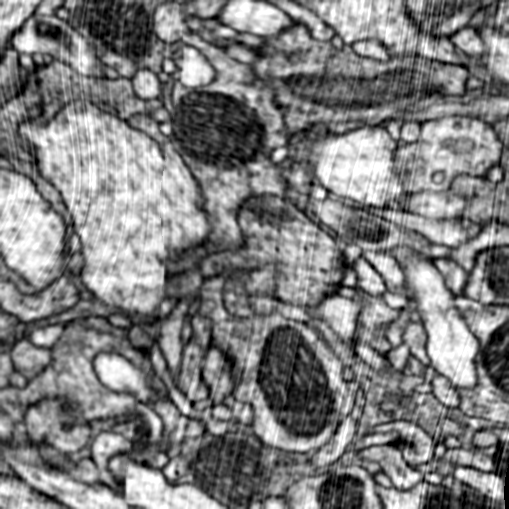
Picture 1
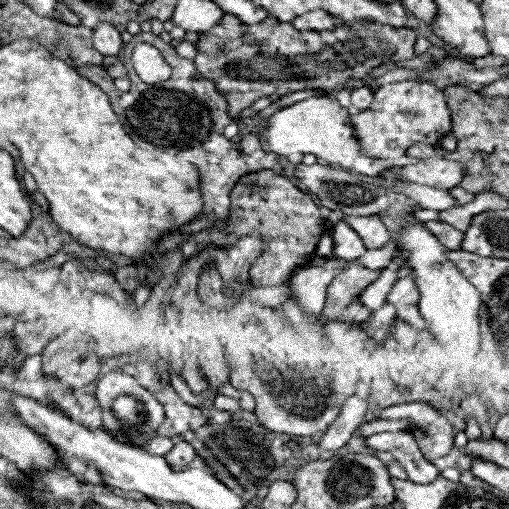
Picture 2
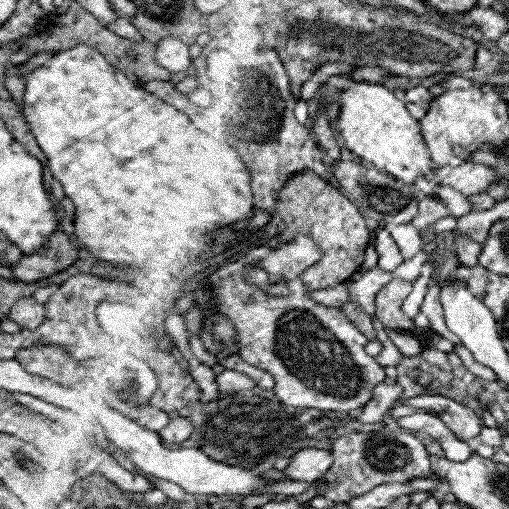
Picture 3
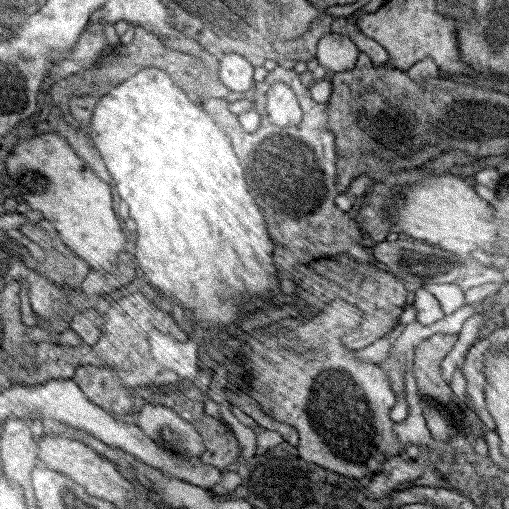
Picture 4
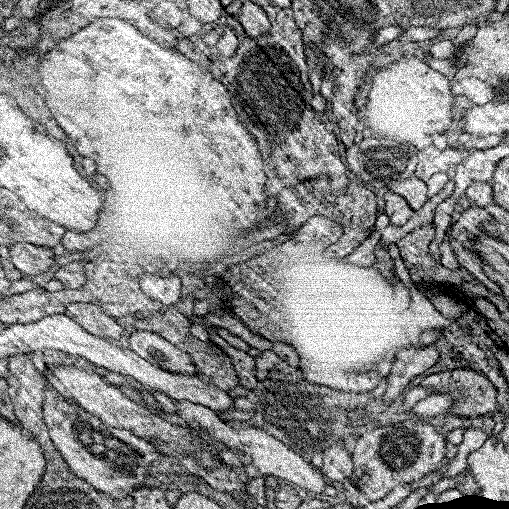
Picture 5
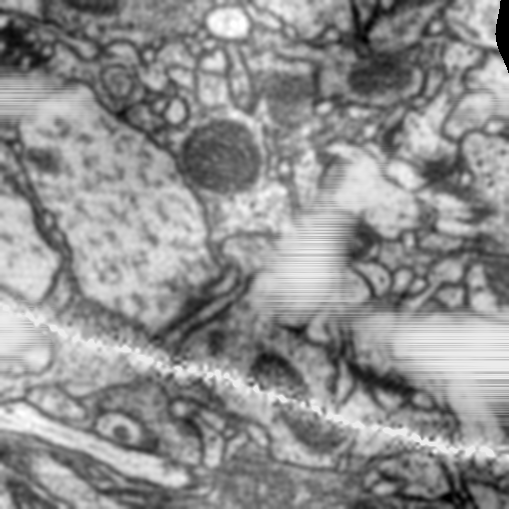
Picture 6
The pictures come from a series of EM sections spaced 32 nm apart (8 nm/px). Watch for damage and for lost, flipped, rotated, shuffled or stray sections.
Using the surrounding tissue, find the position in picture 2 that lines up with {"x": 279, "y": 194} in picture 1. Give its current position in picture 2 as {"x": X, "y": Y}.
{"x": 270, "y": 165}

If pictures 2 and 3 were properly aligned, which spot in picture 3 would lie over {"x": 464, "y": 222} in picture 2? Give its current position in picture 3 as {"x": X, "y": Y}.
{"x": 483, "y": 230}

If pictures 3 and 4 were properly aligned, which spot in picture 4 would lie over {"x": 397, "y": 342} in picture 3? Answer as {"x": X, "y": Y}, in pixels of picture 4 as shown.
{"x": 427, "y": 413}

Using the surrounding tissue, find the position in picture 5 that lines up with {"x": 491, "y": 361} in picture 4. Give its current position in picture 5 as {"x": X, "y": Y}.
{"x": 472, "y": 238}

